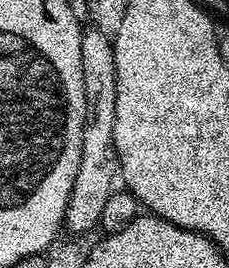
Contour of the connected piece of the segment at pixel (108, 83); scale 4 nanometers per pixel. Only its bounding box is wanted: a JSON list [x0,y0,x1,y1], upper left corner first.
[64,28,120,233]

